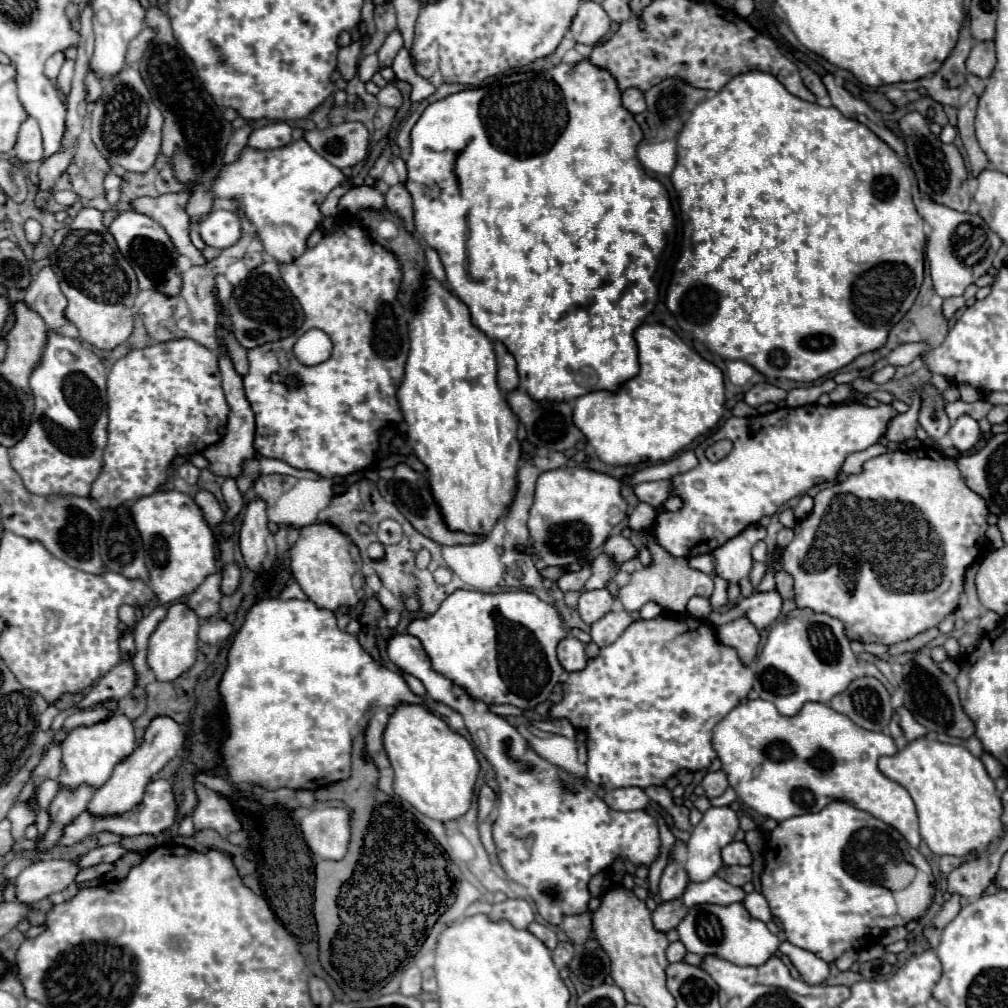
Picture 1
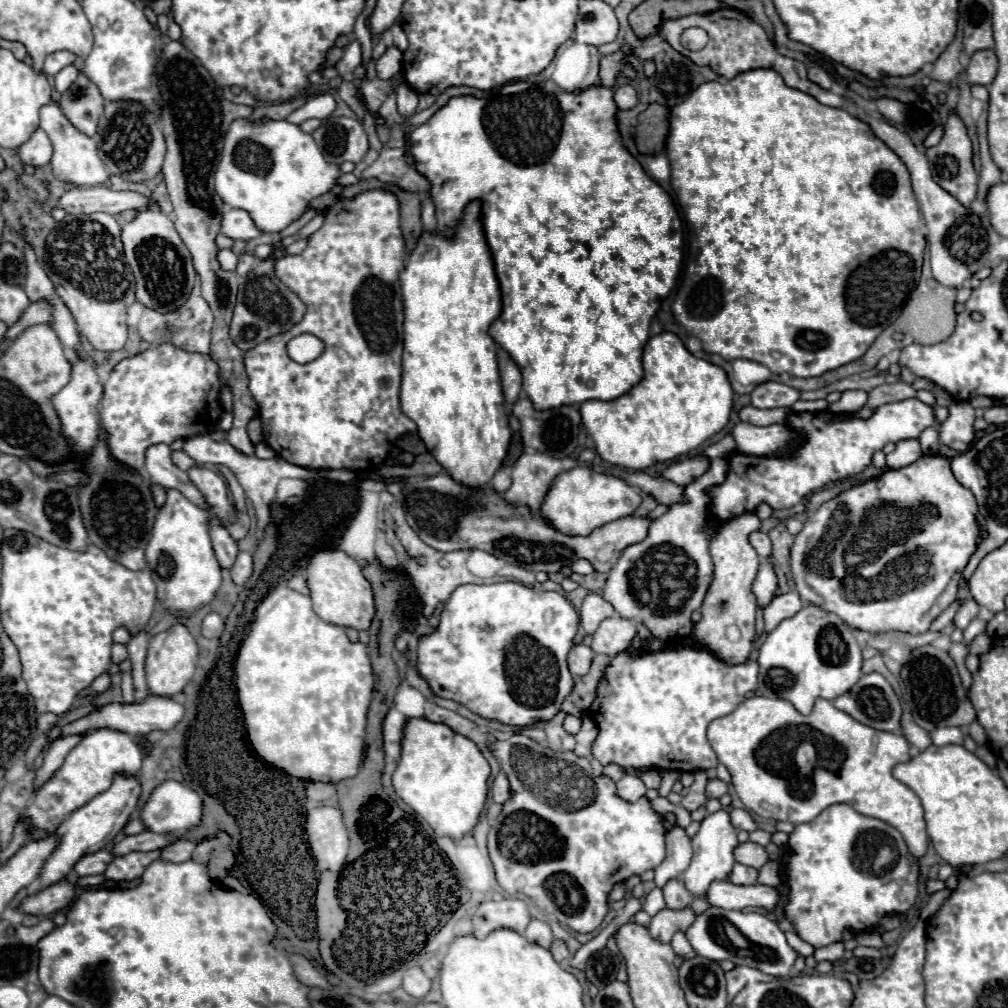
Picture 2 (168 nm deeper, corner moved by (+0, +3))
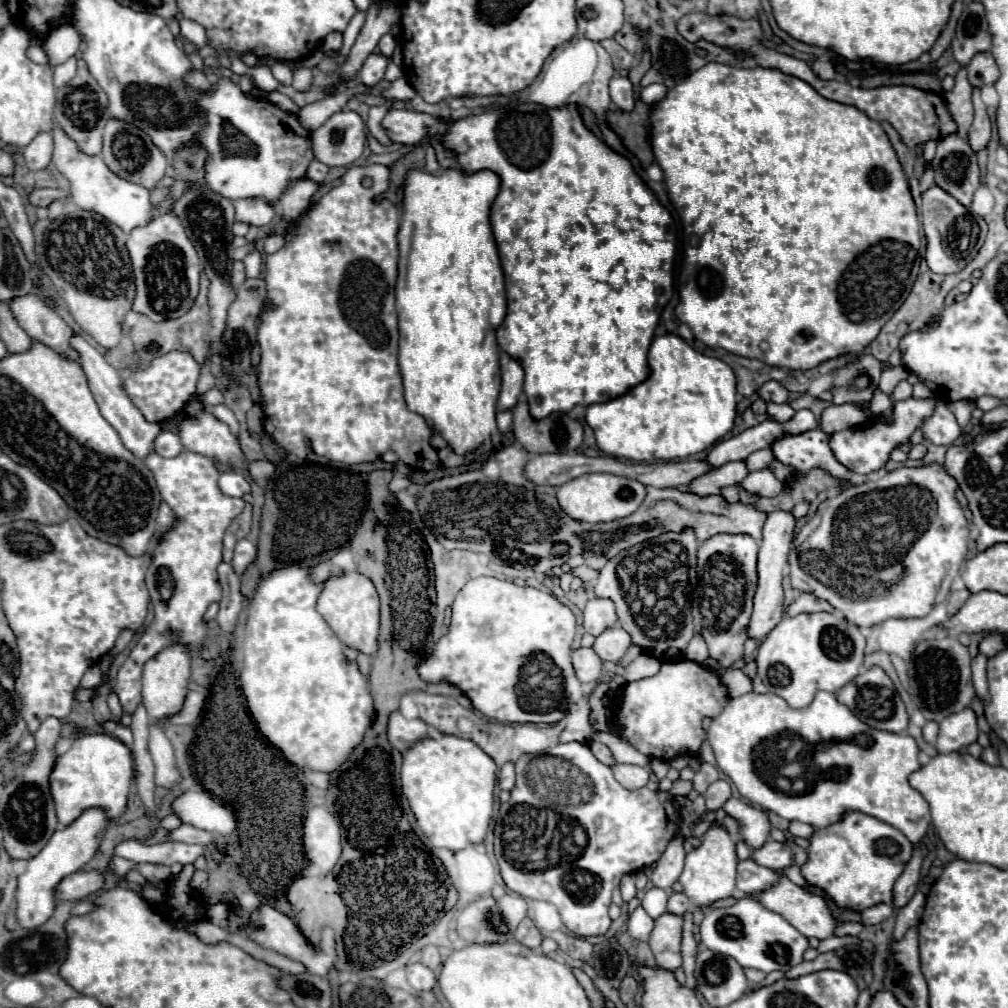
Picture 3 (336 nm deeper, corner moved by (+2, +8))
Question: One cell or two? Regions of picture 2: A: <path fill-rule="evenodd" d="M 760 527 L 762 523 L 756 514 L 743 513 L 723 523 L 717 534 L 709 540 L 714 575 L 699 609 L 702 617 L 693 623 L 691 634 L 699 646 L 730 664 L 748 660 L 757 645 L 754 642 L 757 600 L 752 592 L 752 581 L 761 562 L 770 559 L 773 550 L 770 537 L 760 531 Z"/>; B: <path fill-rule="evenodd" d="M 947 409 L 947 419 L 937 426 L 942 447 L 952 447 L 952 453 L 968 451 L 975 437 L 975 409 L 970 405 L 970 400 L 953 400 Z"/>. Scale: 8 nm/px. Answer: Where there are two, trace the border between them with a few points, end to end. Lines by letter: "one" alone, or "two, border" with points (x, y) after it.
A: two, border (759, 530), (755, 530), (750, 535), (749, 542), (762, 560)
B: one

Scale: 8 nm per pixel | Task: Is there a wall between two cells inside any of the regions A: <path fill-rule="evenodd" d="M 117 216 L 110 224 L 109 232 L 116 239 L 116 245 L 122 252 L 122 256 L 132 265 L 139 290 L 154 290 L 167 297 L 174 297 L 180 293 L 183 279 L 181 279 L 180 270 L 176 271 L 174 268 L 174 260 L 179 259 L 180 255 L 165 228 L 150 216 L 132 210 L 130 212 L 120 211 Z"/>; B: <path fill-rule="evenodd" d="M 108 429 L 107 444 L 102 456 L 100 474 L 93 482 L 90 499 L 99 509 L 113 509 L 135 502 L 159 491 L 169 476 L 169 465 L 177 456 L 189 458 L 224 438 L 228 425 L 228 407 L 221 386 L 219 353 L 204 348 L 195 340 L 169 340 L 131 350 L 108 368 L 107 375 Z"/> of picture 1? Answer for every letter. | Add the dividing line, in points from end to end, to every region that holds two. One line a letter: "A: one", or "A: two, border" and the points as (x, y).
A: one
B: one

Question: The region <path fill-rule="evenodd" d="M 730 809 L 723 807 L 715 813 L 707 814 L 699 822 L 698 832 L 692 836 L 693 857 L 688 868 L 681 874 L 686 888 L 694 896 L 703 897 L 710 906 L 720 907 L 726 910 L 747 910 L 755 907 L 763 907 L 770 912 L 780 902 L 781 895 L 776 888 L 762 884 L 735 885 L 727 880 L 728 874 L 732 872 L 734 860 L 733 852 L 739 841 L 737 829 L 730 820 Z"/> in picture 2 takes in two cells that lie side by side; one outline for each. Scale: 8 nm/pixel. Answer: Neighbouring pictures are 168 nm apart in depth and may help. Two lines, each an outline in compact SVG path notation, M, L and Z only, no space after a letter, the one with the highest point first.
M723 807L716 810L715 813L707 814L699 822L698 832L692 836L693 857L688 868L681 874L686 888L694 896L703 897L710 883L714 880L727 880L728 874L732 872L733 865L737 863L734 860L733 852L739 841L737 839L737 829L730 820L730 809Z
M714 880L703 898L710 906L726 910L747 910L763 907L770 912L780 902L781 895L776 888L762 884L735 885L728 880Z

